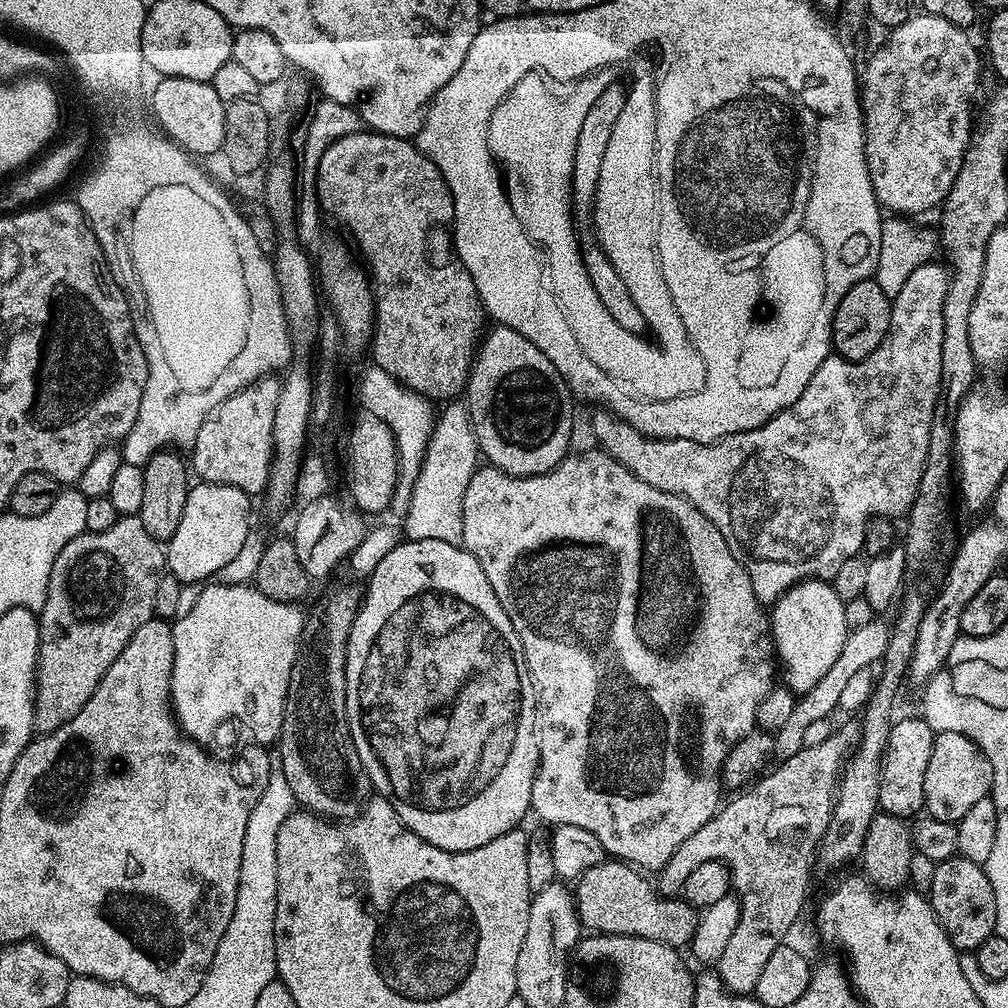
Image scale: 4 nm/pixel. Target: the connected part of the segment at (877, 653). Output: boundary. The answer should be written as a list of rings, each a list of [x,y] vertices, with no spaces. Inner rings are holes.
[[[875,618],[866,622],[864,626],[851,629],[846,642],[842,646],[842,654],[838,654],[834,666],[830,666],[830,670],[826,670],[826,675],[818,681],[818,686],[814,686],[814,690],[803,693],[797,699],[794,711],[790,714],[790,719],[774,733],[774,752],[780,760],[798,754],[798,750],[805,747],[804,739],[809,725],[813,725],[819,719],[828,720],[831,717],[831,712],[840,708],[842,689],[847,685],[849,678],[858,670],[872,668],[883,661],[890,628],[887,623],[884,625],[880,620],[883,619]]]

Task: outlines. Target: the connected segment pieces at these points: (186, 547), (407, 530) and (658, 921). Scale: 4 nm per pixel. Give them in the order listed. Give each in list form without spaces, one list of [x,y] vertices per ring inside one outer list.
[[[196,482],[189,487],[186,506],[182,506],[182,519],[178,530],[166,542],[166,568],[180,583],[200,584],[215,577],[222,566],[233,561],[245,545],[247,534],[253,527],[253,497],[242,490],[225,484]]]
[[[452,402],[447,405],[448,408],[444,413],[442,411],[435,417],[435,421],[432,425],[432,436],[429,438],[428,448],[425,451],[425,458],[422,462],[421,472],[418,474],[417,481],[414,482],[414,490],[410,495],[409,512],[402,518],[402,532],[409,540],[433,540],[434,542],[450,542],[451,544],[463,545],[464,535],[462,534],[462,502],[464,501],[464,495],[466,494],[466,486],[470,486],[470,478],[475,474],[478,467],[478,449],[476,446],[476,436],[472,433],[472,417],[468,415],[467,407],[463,403]]]
[[[605,858],[598,866],[590,866],[574,884],[576,913],[580,915],[581,925],[596,934],[641,936],[677,950],[683,949],[683,944],[691,945],[700,912],[683,898],[661,894],[653,881],[651,884],[644,876],[647,875],[641,869],[615,858]]]

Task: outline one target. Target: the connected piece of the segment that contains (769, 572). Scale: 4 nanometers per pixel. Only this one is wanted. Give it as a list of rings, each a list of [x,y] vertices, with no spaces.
[[[929,262],[918,266],[910,278],[902,285],[902,290],[892,300],[892,313],[890,314],[890,326],[886,330],[886,338],[866,358],[861,360],[843,360],[841,356],[829,354],[814,370],[814,378],[802,390],[802,394],[793,404],[783,408],[782,411],[771,416],[761,428],[735,432],[733,436],[723,436],[712,444],[699,444],[689,440],[658,440],[654,436],[644,436],[641,432],[620,419],[611,410],[596,410],[592,416],[592,436],[597,440],[599,447],[609,456],[619,460],[620,463],[637,476],[642,482],[654,486],[663,492],[669,492],[675,496],[684,496],[695,508],[702,510],[718,530],[722,530],[722,538],[730,546],[734,558],[738,558],[741,566],[750,574],[750,586],[754,586],[754,594],[760,599],[761,605],[768,606],[780,599],[781,594],[789,592],[795,584],[802,580],[827,580],[831,581],[834,574],[838,574],[842,562],[846,558],[861,555],[864,546],[864,531],[868,521],[876,516],[889,518],[903,517],[908,509],[916,501],[916,494],[920,487],[922,470],[926,463],[926,454],[930,446],[930,426],[934,418],[936,403],[940,401],[940,383],[942,382],[942,302],[946,302],[946,290],[948,289],[949,269],[937,262]]]

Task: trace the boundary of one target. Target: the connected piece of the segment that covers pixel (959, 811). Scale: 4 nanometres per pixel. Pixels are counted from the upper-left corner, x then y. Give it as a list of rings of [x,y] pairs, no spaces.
[[[938,732],[930,750],[930,762],[926,765],[924,807],[934,819],[959,822],[980,799],[992,790],[992,767],[990,758],[982,754],[980,747],[966,734]]]

